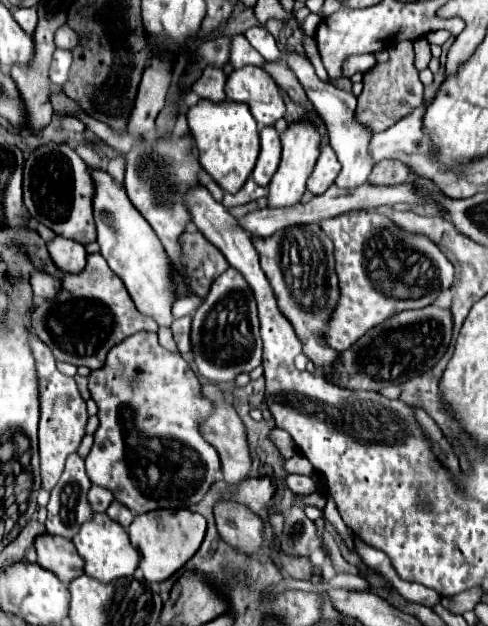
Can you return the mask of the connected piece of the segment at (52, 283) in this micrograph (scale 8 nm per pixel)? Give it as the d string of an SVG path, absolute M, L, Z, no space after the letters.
M34 271L30 277L30 285L34 289L36 299L54 299L60 291L60 279L42 271Z

